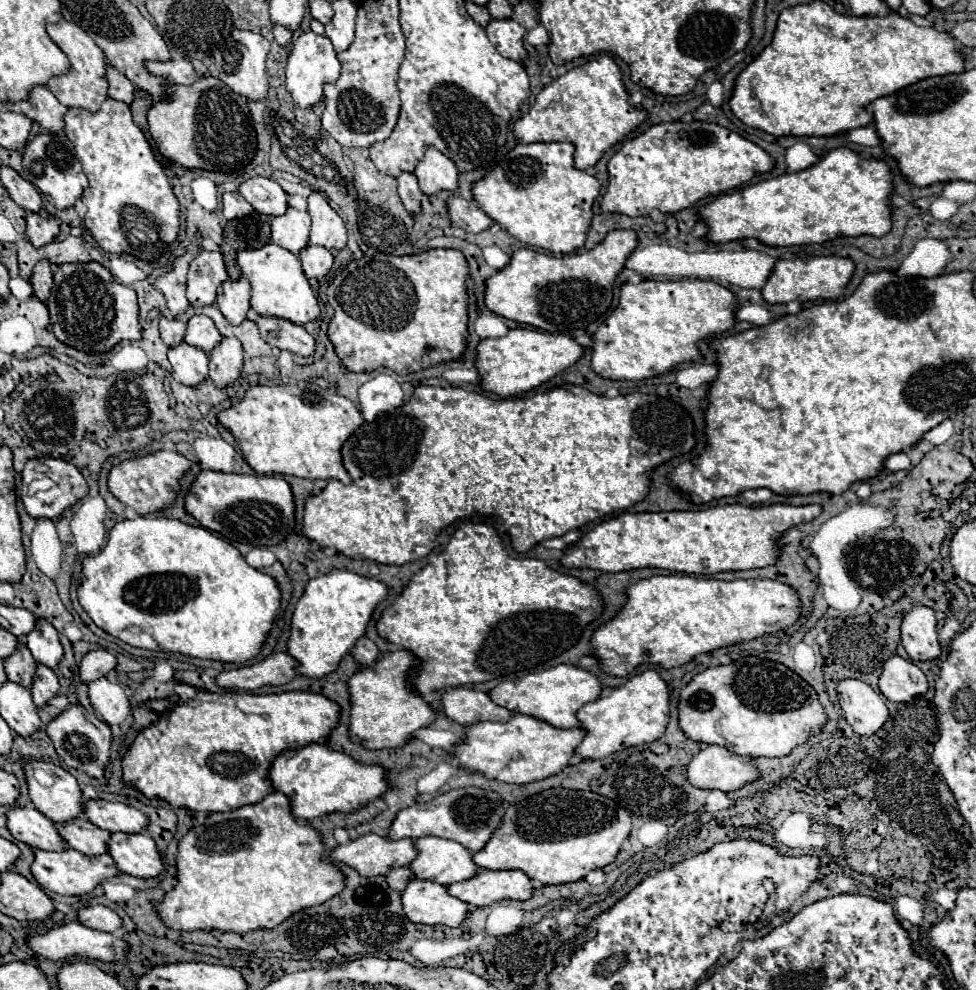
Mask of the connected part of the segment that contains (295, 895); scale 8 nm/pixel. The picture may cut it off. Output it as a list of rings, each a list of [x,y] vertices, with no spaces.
[[[273,791],[271,795],[267,795],[263,801],[253,803],[253,805],[243,805],[239,809],[233,809],[229,813],[209,813],[203,821],[195,823],[195,827],[191,827],[185,837],[179,841],[179,853],[177,853],[177,883],[175,887],[165,893],[165,897],[157,903],[157,913],[159,919],[169,927],[169,929],[179,929],[179,931],[233,931],[233,933],[249,933],[255,929],[273,929],[277,927],[281,921],[285,921],[289,915],[313,907],[313,905],[321,905],[325,901],[329,901],[331,897],[335,897],[341,889],[343,889],[343,875],[331,865],[331,863],[323,863],[321,861],[321,853],[323,853],[323,843],[321,843],[321,833],[315,831],[313,827],[309,827],[303,821],[297,821],[291,817],[291,809],[289,809],[289,799],[283,793]]]

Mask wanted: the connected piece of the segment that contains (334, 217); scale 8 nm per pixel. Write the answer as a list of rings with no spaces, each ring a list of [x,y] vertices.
[[[313,191],[309,195],[309,213],[313,219],[311,225],[311,243],[321,245],[329,251],[339,251],[347,245],[347,229],[337,211],[327,203],[323,193]]]

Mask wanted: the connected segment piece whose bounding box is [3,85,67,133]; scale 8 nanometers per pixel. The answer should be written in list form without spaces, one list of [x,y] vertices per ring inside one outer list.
[[[45,85],[33,87],[33,91],[29,91],[29,97],[25,101],[3,103],[3,107],[9,111],[25,113],[27,117],[31,117],[35,123],[39,123],[51,133],[63,129],[63,115],[67,111],[67,107],[61,105]]]

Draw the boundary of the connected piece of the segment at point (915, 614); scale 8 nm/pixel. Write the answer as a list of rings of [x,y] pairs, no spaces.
[[[913,607],[901,623],[901,643],[913,661],[927,661],[941,655],[935,611],[929,607]]]

